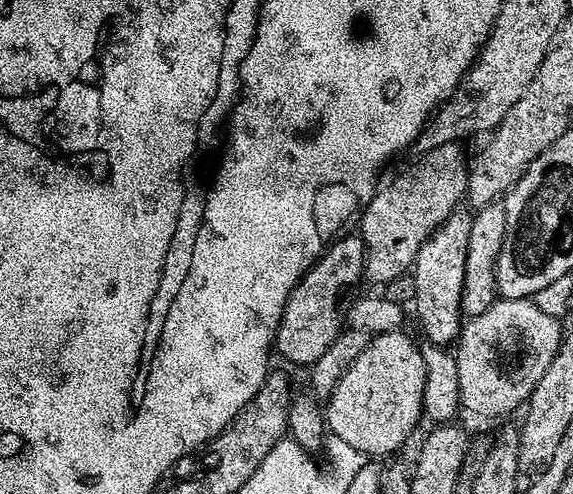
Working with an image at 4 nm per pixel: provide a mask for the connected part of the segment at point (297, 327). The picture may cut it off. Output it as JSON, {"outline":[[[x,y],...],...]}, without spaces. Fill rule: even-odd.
{"outline":[[[351,232],[348,238],[343,237],[336,237],[323,251],[322,256],[303,273],[303,279],[287,297],[279,327],[275,329],[273,346],[278,357],[280,354],[303,368],[310,368],[344,329],[345,307],[352,297],[351,289],[365,278],[362,238],[355,232]]]}

